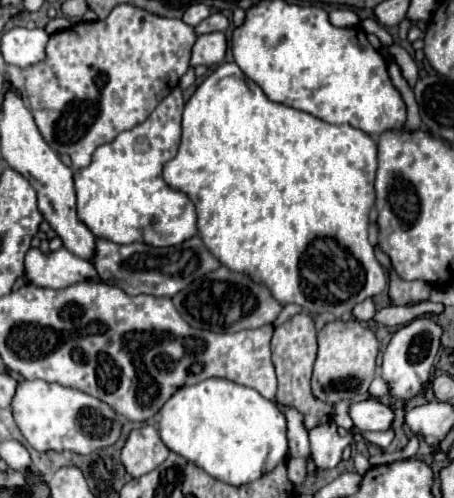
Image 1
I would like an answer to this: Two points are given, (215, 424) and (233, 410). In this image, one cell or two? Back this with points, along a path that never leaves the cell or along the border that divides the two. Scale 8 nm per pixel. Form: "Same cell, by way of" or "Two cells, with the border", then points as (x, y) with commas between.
Same cell, by way of (224, 416)

